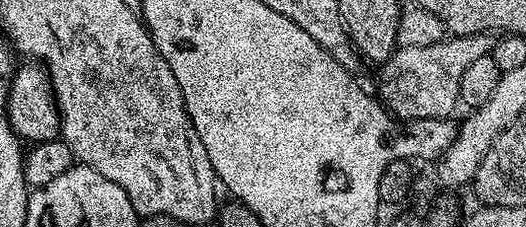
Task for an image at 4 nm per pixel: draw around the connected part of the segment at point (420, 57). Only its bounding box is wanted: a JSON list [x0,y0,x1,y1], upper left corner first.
[378,33,496,120]

